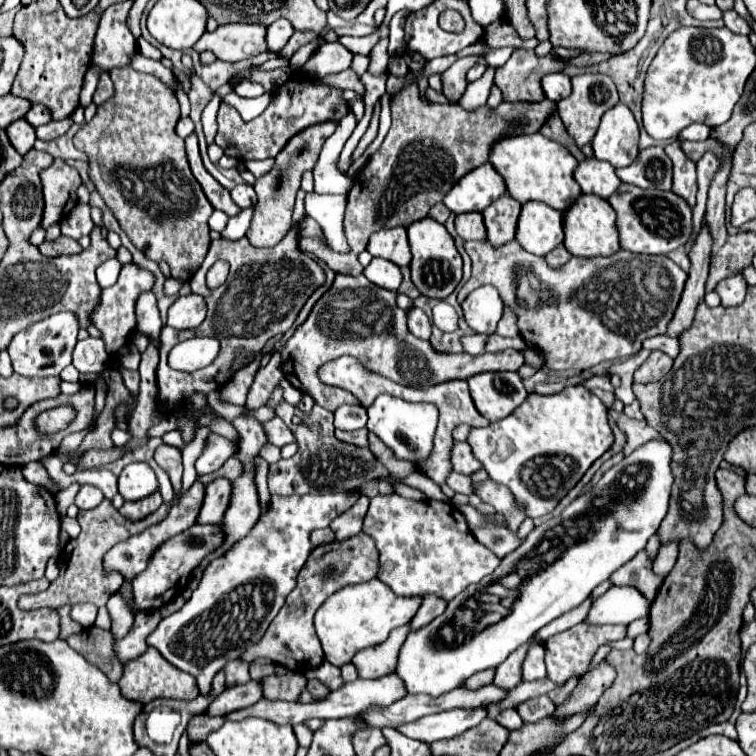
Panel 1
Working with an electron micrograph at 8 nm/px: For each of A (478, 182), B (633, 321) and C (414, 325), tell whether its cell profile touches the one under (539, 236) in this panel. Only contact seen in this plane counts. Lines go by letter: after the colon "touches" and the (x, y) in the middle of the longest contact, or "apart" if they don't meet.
A: apart
B: touches (526, 250)
C: apart

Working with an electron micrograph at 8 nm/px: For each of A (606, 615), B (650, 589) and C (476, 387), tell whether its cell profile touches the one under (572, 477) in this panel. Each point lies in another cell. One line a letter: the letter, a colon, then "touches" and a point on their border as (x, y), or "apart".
A: apart
B: apart
C: touches (512, 411)

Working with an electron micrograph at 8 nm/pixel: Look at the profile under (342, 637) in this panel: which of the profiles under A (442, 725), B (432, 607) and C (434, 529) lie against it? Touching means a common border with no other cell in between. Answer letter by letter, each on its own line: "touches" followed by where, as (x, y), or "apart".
A: apart
B: touches (416, 610)
C: touches (394, 592)

